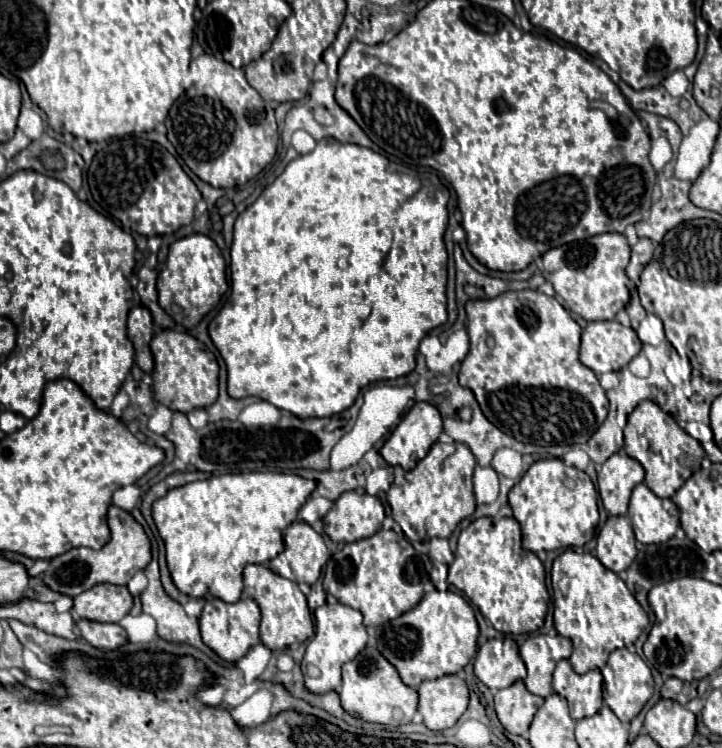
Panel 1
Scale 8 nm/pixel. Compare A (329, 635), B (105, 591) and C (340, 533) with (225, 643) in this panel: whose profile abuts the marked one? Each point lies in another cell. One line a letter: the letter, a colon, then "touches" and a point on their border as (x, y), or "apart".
A: apart
B: apart
C: apart

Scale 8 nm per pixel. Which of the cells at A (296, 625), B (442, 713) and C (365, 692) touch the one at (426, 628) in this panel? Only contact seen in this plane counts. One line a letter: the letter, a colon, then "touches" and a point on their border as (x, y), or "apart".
A: apart
B: touches (438, 677)
C: touches (393, 666)

